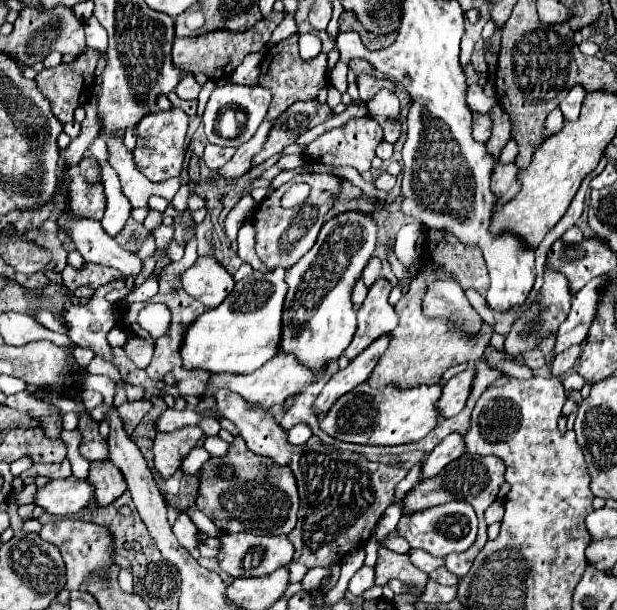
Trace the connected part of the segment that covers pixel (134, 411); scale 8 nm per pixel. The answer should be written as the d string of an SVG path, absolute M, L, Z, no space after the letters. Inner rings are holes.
M138 400L138 402L124 402L122 406L118 406L118 416L126 428L128 434L132 434L132 430L140 424L142 416L152 408L152 404L148 400Z

